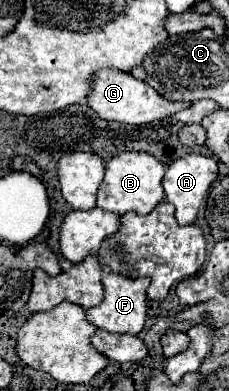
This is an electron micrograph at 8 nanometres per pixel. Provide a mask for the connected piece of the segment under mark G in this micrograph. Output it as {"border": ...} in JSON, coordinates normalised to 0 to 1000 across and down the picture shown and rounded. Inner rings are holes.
{"border":[[[445,176],[402,197],[393,238],[376,248],[384,274],[428,289],[454,309],[515,309],[541,320],[638,320],[664,309],[699,309],[716,299],[742,299],[751,289],[812,279],[830,263],[760,263],[716,248],[699,248],[672,228],[629,217],[629,207],[585,202],[568,187],[515,182],[515,176]]]}

